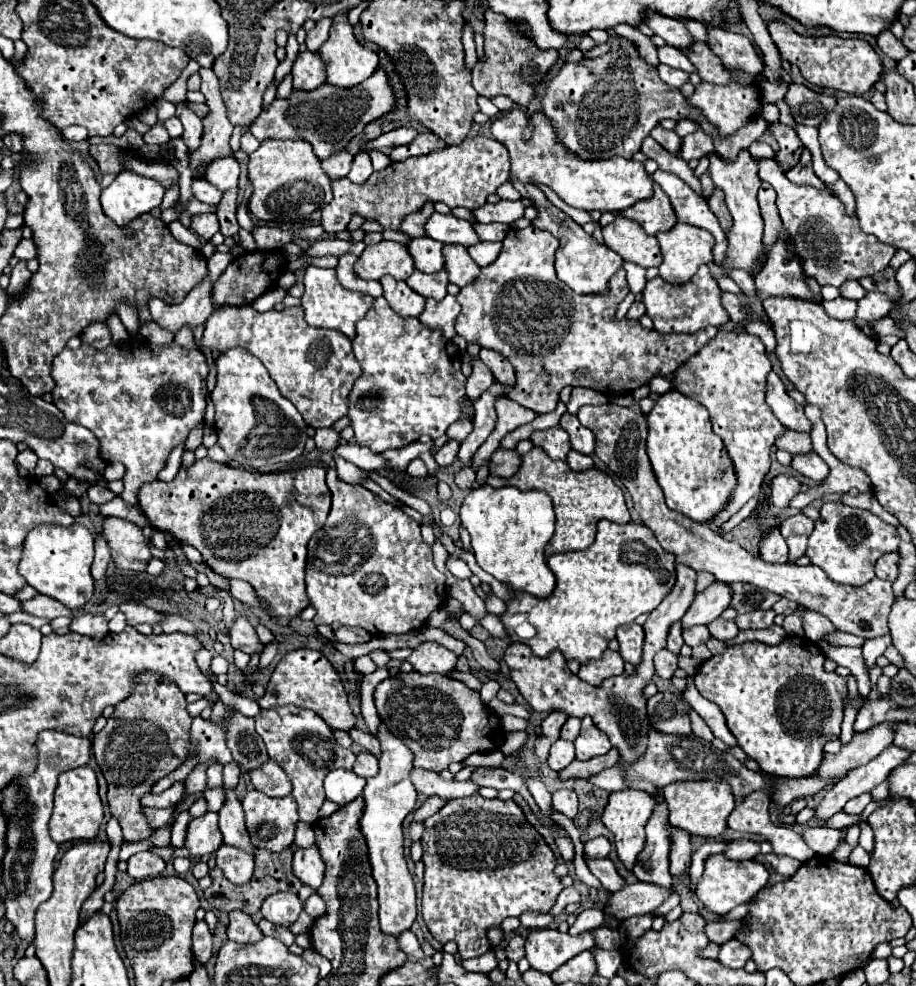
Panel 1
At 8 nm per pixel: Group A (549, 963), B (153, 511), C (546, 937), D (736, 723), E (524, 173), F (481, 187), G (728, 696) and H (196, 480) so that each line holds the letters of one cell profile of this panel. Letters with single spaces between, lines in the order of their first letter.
A C
B H
D G
E
F

